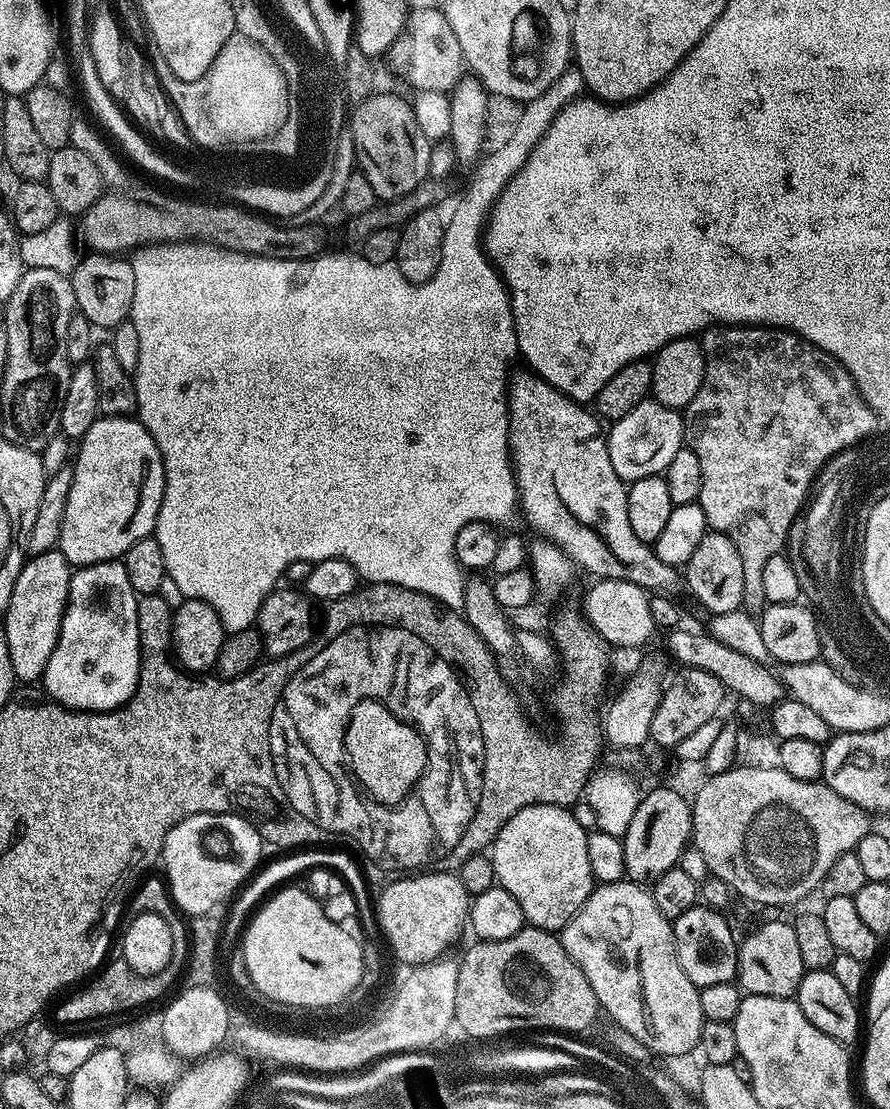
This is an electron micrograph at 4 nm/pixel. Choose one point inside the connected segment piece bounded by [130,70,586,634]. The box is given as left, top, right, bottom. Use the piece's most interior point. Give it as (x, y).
(328, 408)

